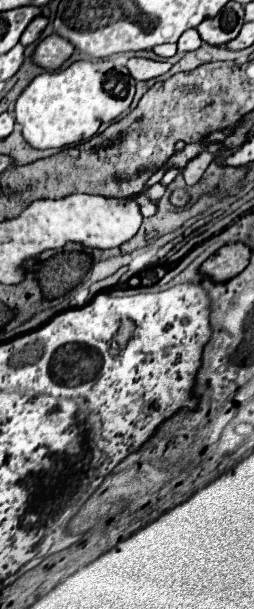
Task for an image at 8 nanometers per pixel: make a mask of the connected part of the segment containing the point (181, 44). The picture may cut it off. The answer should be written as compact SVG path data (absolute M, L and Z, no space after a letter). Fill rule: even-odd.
M190 28L190 30L186 30L180 36L180 40L178 40L178 52L192 52L192 50L200 48L200 44L202 44L200 34L194 28Z

